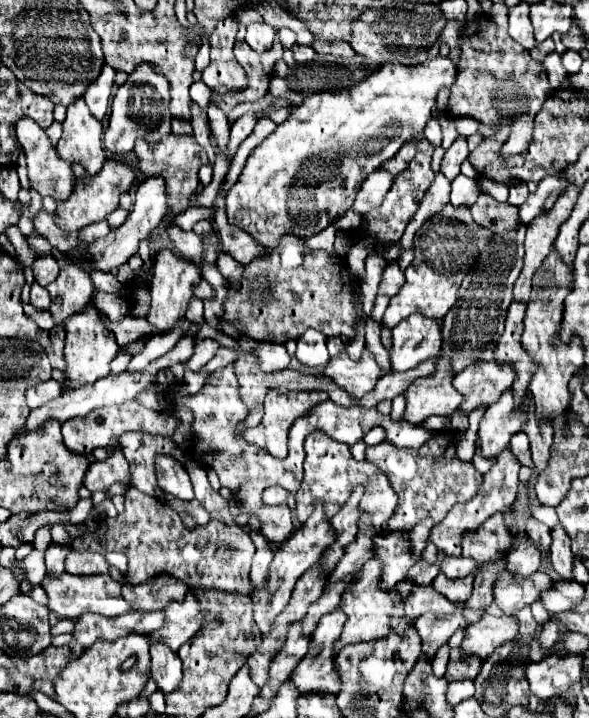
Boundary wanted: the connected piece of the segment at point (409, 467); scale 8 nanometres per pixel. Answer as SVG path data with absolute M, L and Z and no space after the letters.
M434 432L432 438L418 450L398 448L384 440L366 450L366 460L376 464L390 478L396 494L400 496L400 504L416 502L418 520L430 516L434 522L442 522L444 514L448 514L456 502L466 502L476 496L476 490L480 490L480 482L484 478L472 462L464 462L456 456L456 442L448 432Z

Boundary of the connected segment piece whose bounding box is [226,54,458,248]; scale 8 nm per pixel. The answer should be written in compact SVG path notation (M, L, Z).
M438 54L436 58L416 66L382 64L382 68L376 68L366 82L310 94L304 104L295 107L290 118L278 124L278 128L248 156L238 182L226 192L228 222L252 234L268 248L276 248L284 234L294 234L298 238L318 234L350 210L356 192L370 172L390 160L402 144L422 134L426 122L432 120L436 94L444 86L452 86L456 82L456 74L458 68L450 54Z

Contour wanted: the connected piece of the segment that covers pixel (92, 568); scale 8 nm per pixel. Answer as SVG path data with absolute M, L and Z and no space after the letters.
M70 552L66 556L66 572L80 576L104 574L104 558L98 552Z

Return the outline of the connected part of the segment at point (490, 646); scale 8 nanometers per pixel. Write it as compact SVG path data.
M484 614L476 624L464 630L460 650L464 654L476 654L482 660L488 658L500 642L508 642L518 636L518 620L498 620L496 616Z

